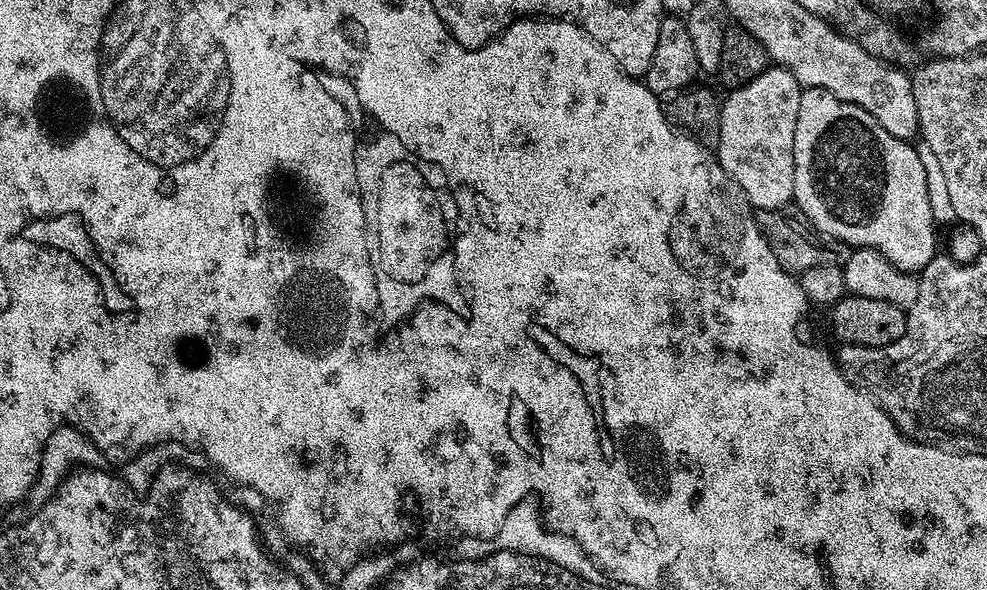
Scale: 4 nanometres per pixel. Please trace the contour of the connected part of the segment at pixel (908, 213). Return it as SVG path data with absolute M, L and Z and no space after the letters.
M804 88L800 93L798 118L794 130L794 194L792 199L795 207L800 207L799 215L821 237L833 236L834 239L848 244L849 249L873 248L878 250L893 266L903 272L918 274L938 255L938 248L936 248L938 225L930 214L930 194L926 194L926 170L922 166L922 158L916 153L915 147L909 141L894 138L894 134L886 134L886 130L882 130L882 126L878 126L876 119L866 110L845 100L839 100L837 96L821 88Z

